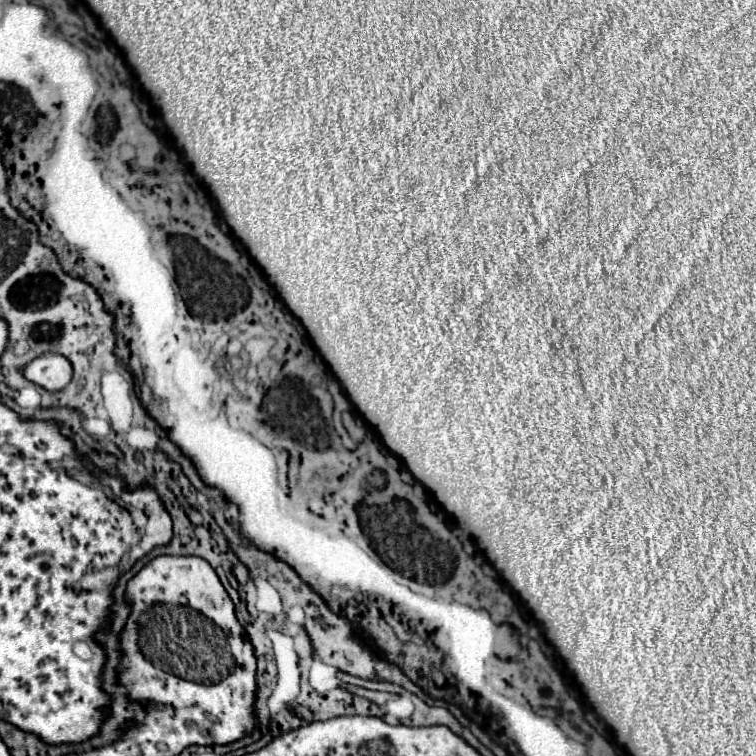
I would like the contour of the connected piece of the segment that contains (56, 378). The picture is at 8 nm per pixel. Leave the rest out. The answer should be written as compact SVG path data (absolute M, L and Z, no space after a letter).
M39 355L25 367L25 377L49 391L63 389L73 375L73 367L69 359L63 355Z

